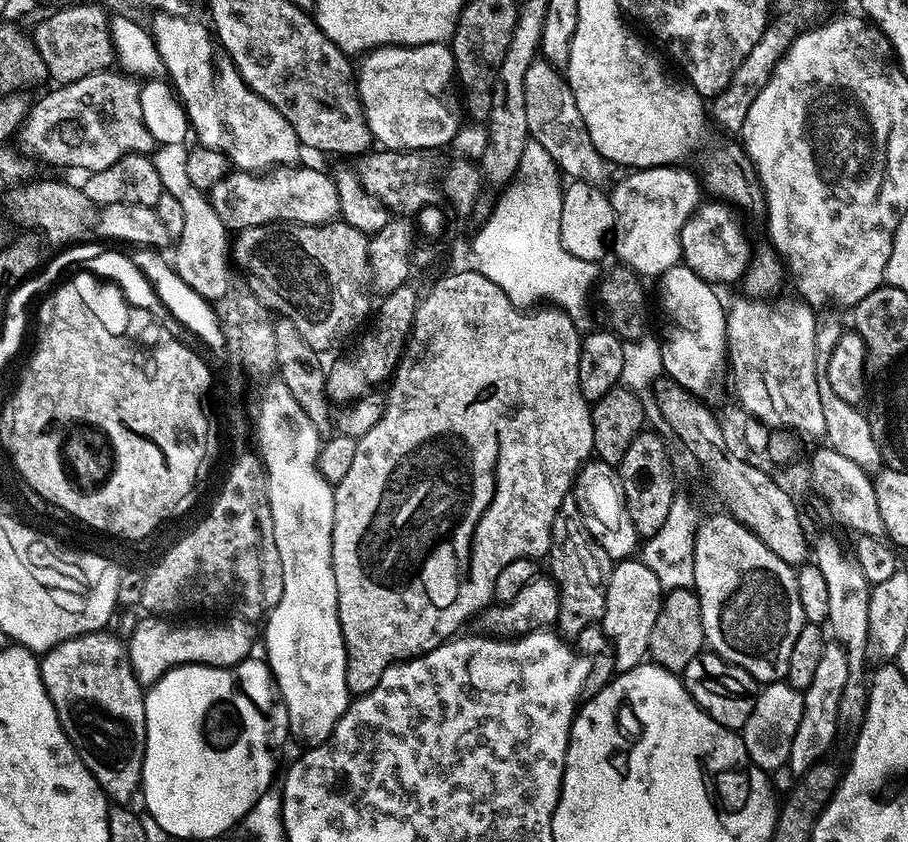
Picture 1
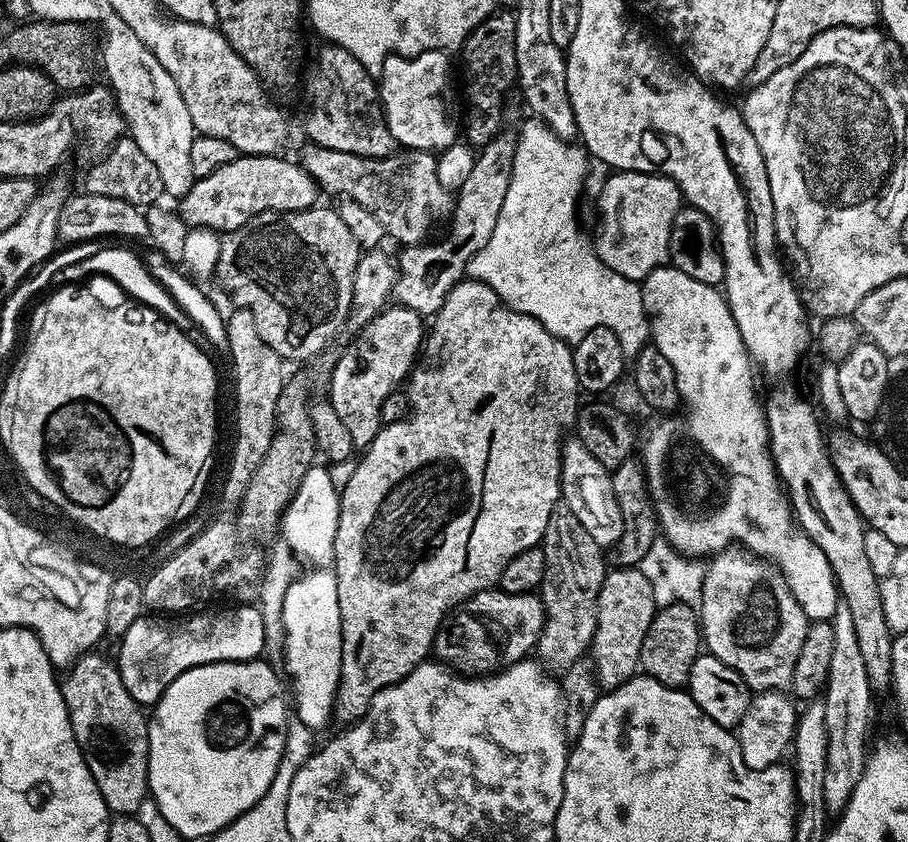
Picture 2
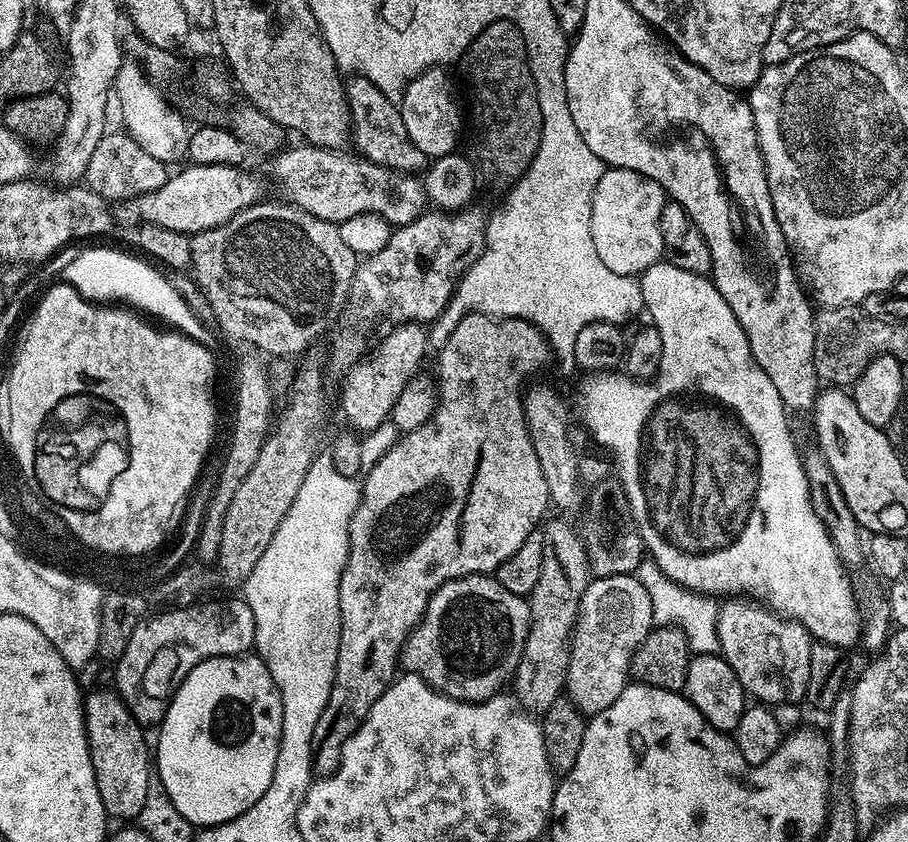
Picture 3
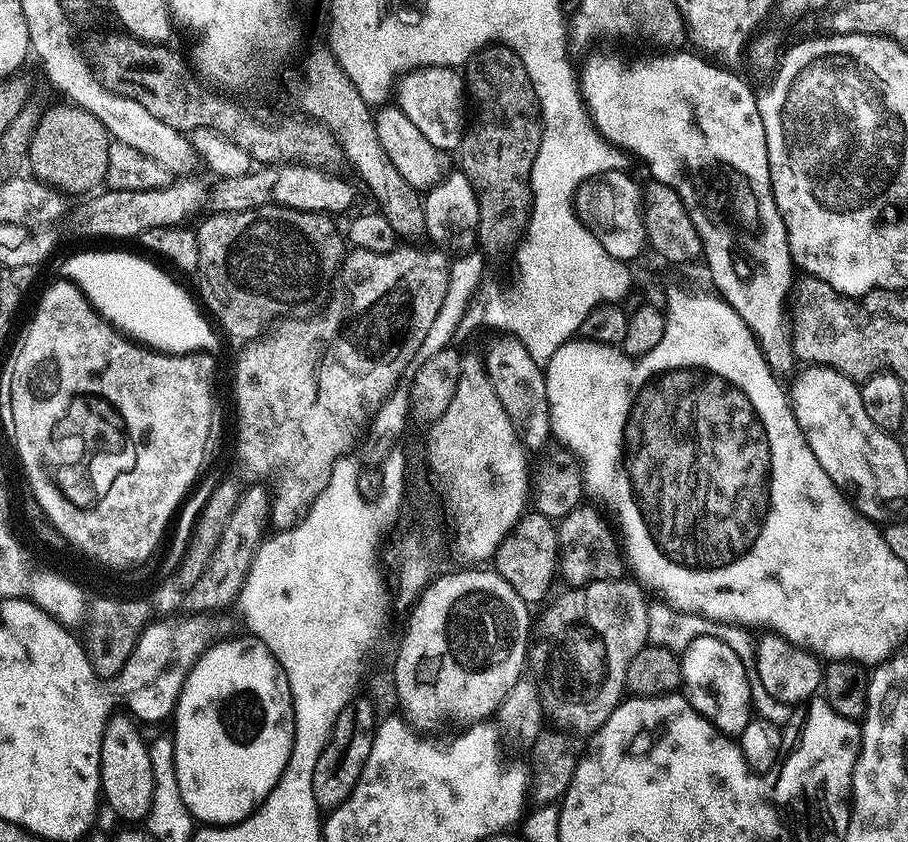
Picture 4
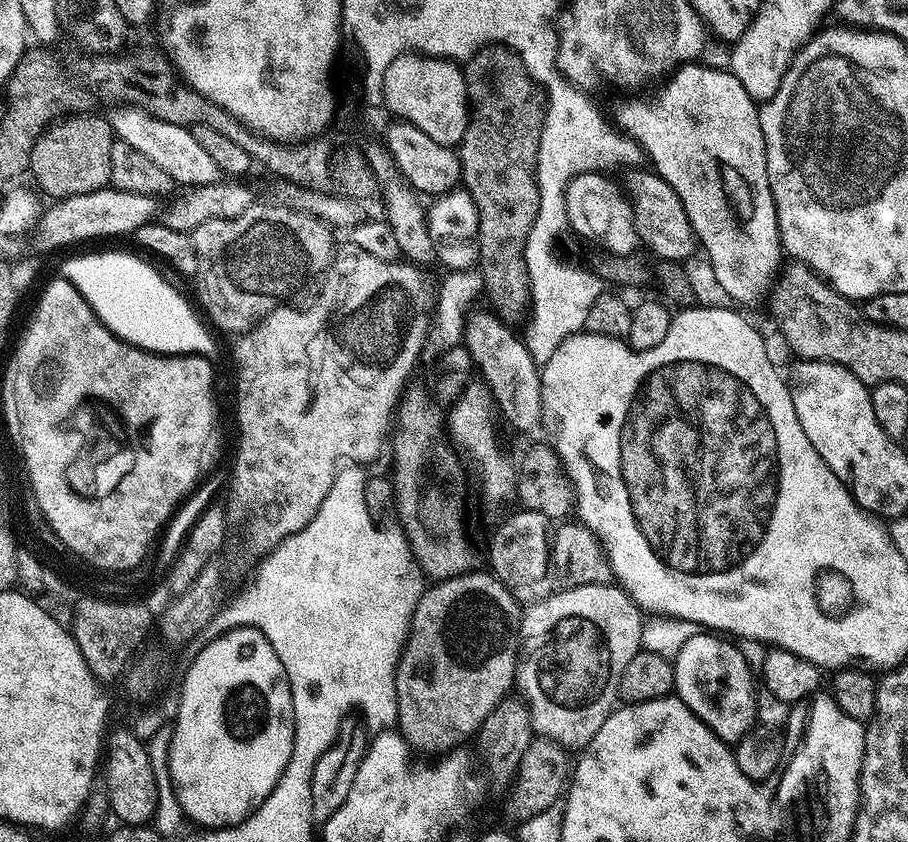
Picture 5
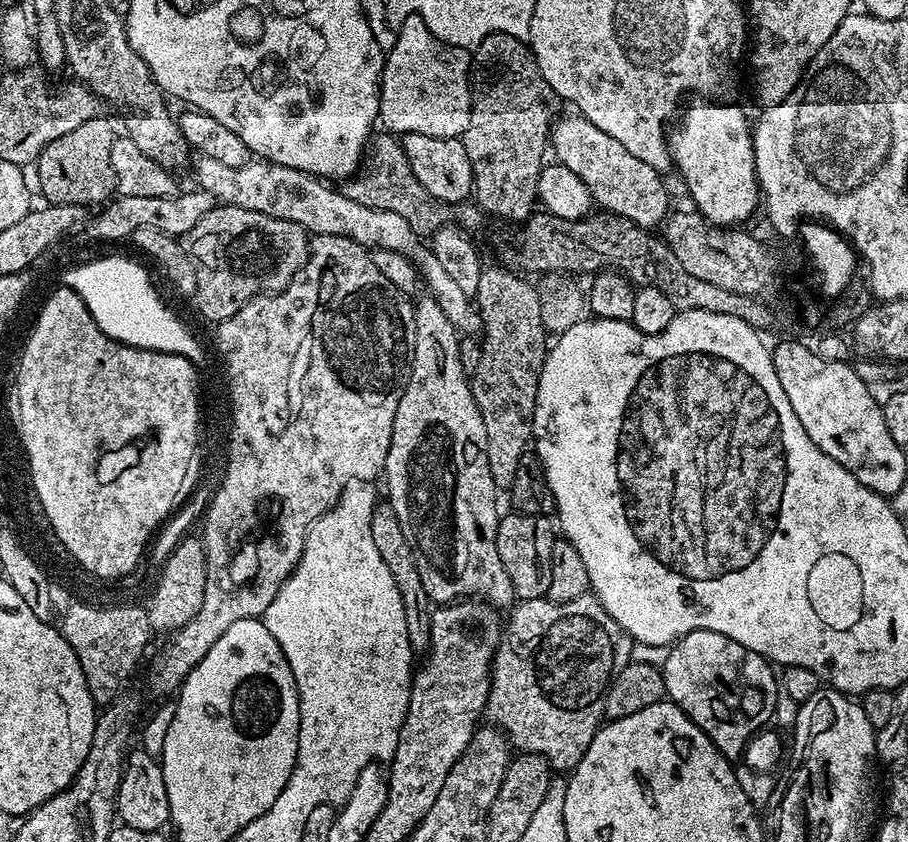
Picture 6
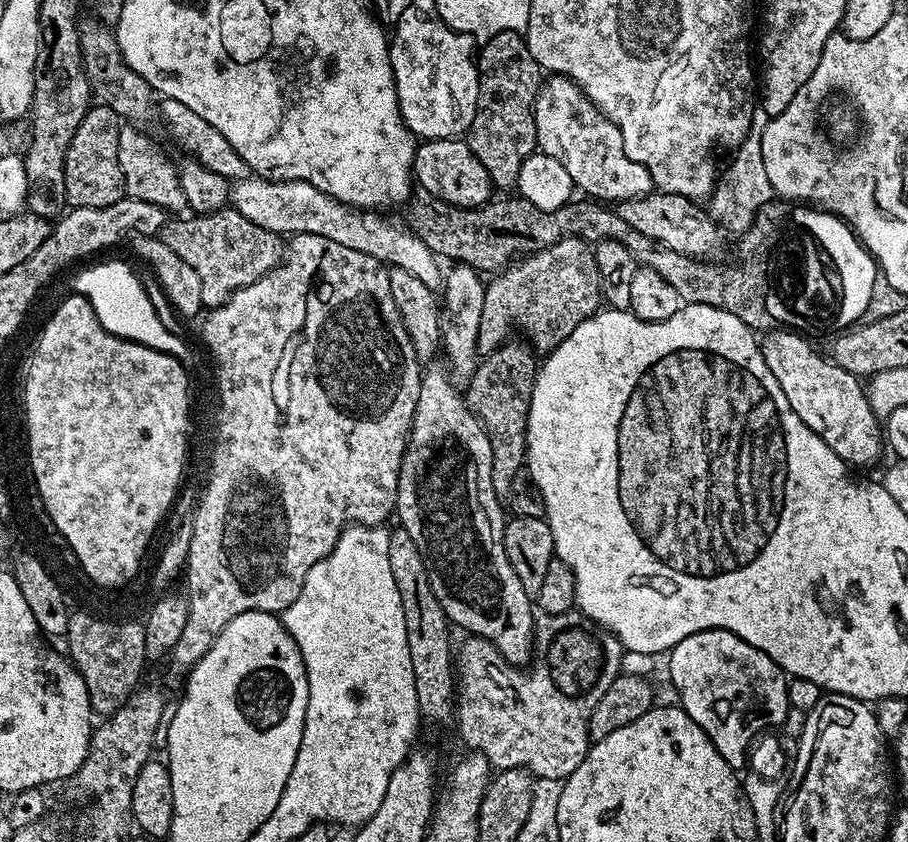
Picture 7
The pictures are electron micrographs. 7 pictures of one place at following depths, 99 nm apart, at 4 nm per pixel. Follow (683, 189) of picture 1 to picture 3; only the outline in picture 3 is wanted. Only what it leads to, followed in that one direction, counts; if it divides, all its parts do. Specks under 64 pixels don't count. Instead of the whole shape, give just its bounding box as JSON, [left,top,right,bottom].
[590,168,666,277]

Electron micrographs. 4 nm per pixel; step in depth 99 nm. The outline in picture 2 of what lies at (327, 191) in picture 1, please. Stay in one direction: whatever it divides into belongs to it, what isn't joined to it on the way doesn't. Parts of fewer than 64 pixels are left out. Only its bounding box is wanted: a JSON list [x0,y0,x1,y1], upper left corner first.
[178,155,318,234]

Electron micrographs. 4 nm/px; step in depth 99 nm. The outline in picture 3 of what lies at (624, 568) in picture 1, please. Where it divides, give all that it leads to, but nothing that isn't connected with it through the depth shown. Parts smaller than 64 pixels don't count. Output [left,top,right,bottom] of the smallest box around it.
[566,575,652,717]

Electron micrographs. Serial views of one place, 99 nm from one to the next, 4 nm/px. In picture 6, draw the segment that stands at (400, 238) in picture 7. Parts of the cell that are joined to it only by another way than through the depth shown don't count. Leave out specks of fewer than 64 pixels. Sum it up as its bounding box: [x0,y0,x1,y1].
[195,155,481,334]

